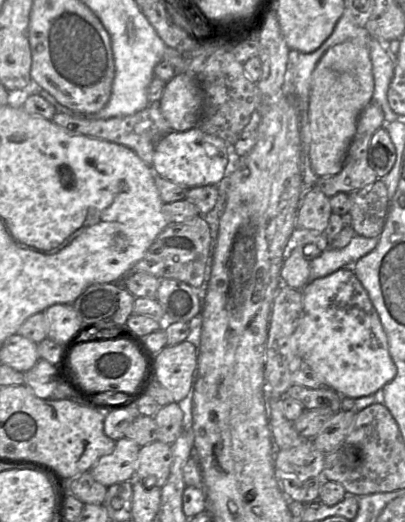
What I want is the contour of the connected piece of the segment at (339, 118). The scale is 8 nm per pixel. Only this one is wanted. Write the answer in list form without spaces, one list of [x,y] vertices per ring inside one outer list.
[[[350,39],[330,47],[317,63],[312,77],[309,99],[311,167],[318,177],[341,171],[348,148],[356,132],[357,121],[372,100],[374,81],[366,41]]]

